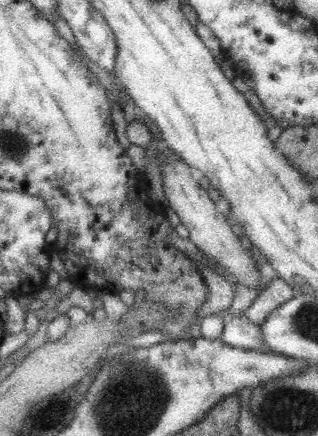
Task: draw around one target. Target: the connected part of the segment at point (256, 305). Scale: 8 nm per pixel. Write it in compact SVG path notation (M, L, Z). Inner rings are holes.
M276 276L270 279L270 282L260 290L252 304L244 312L244 316L252 324L262 324L262 320L266 320L266 316L268 316L269 312L272 312L272 309L279 304L284 304L293 295L294 292L288 284Z

